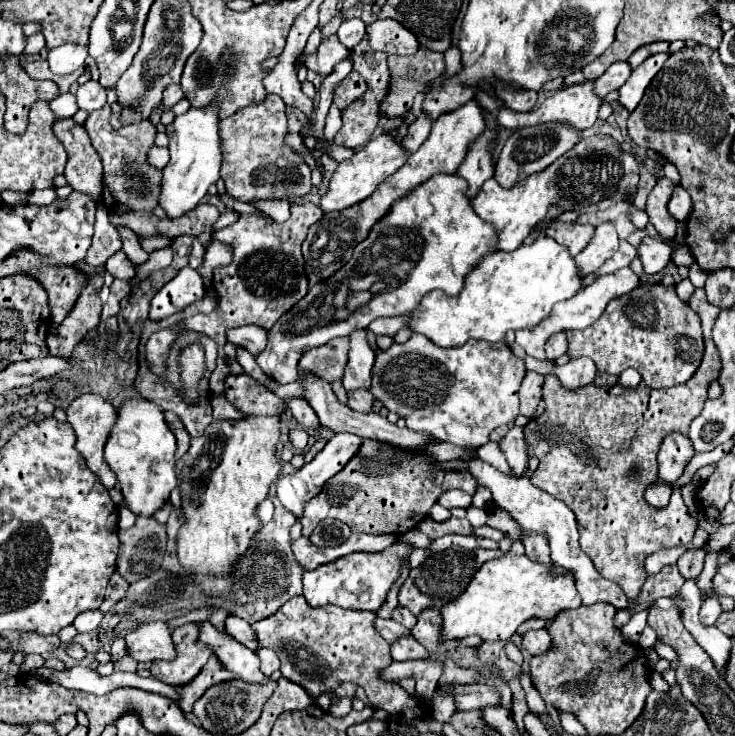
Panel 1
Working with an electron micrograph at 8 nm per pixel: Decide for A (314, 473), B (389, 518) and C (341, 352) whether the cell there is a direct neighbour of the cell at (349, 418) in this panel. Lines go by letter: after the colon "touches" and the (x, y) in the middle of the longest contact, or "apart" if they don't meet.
A: touches (350, 433)
B: touches (402, 449)
C: touches (315, 376)

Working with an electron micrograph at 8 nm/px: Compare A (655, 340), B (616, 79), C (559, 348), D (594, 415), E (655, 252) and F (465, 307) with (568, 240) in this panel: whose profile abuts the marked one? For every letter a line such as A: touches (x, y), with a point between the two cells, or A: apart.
A: apart
B: apart
C: apart
D: apart
E: apart
F: touches (561, 244)

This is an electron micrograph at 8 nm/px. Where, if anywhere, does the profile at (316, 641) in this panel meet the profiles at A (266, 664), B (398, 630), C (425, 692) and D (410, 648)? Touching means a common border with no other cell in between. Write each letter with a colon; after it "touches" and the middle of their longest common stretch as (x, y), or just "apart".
A: touches (274, 652)
B: touches (380, 633)
C: touches (384, 679)
D: touches (390, 653)

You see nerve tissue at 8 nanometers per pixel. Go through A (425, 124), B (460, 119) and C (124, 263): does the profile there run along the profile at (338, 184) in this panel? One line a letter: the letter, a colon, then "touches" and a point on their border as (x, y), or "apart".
A: touches (405, 148)
B: touches (377, 186)
C: apart

